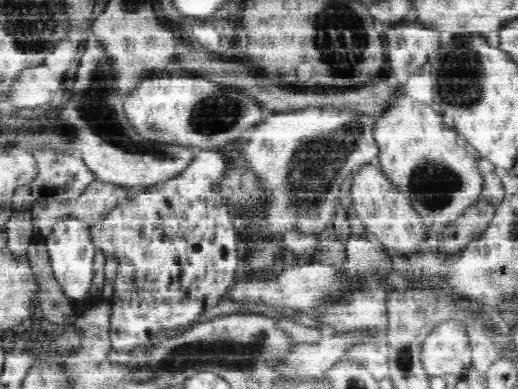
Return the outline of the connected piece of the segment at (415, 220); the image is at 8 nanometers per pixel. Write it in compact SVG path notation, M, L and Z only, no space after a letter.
M375 162L363 165L352 174L350 193L351 207L356 216L366 224L368 232L378 236L386 253L398 252L400 255L412 255L412 252L418 248L418 244L426 238L426 226L422 224L420 215L414 211L409 198L391 184Z

